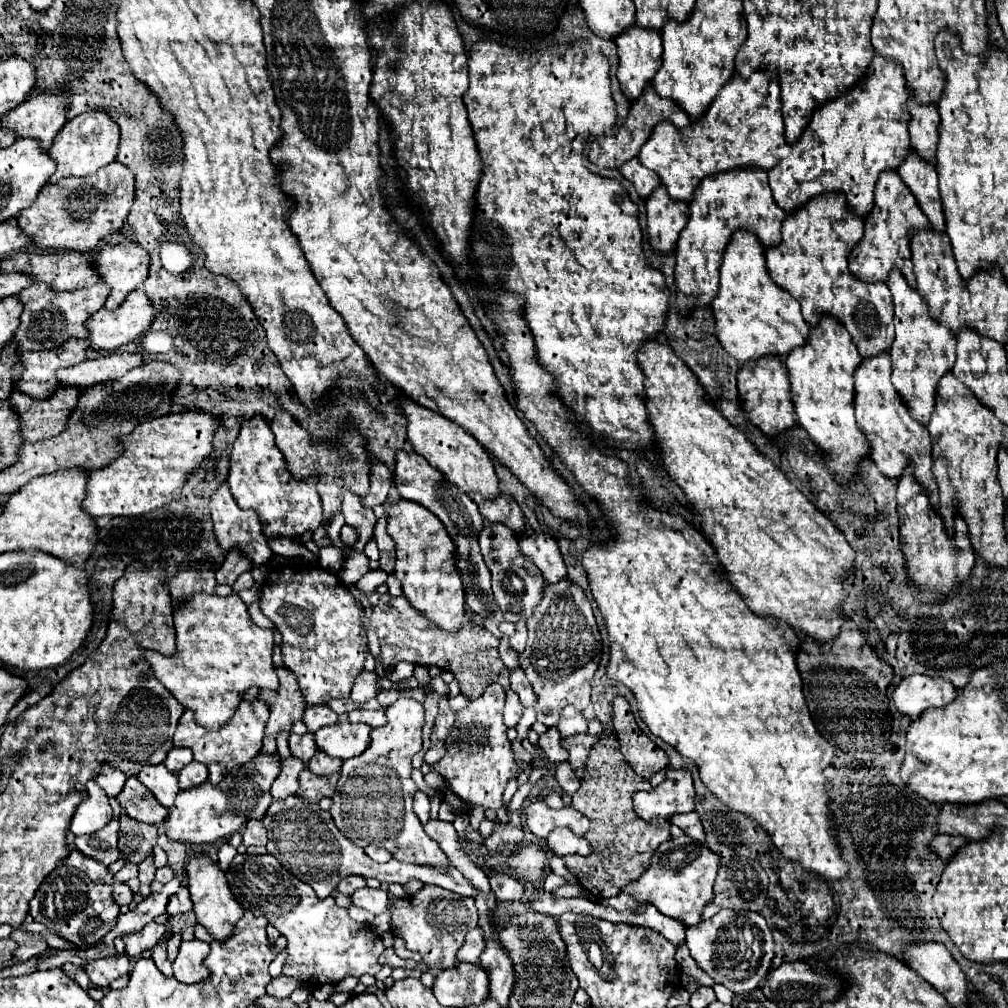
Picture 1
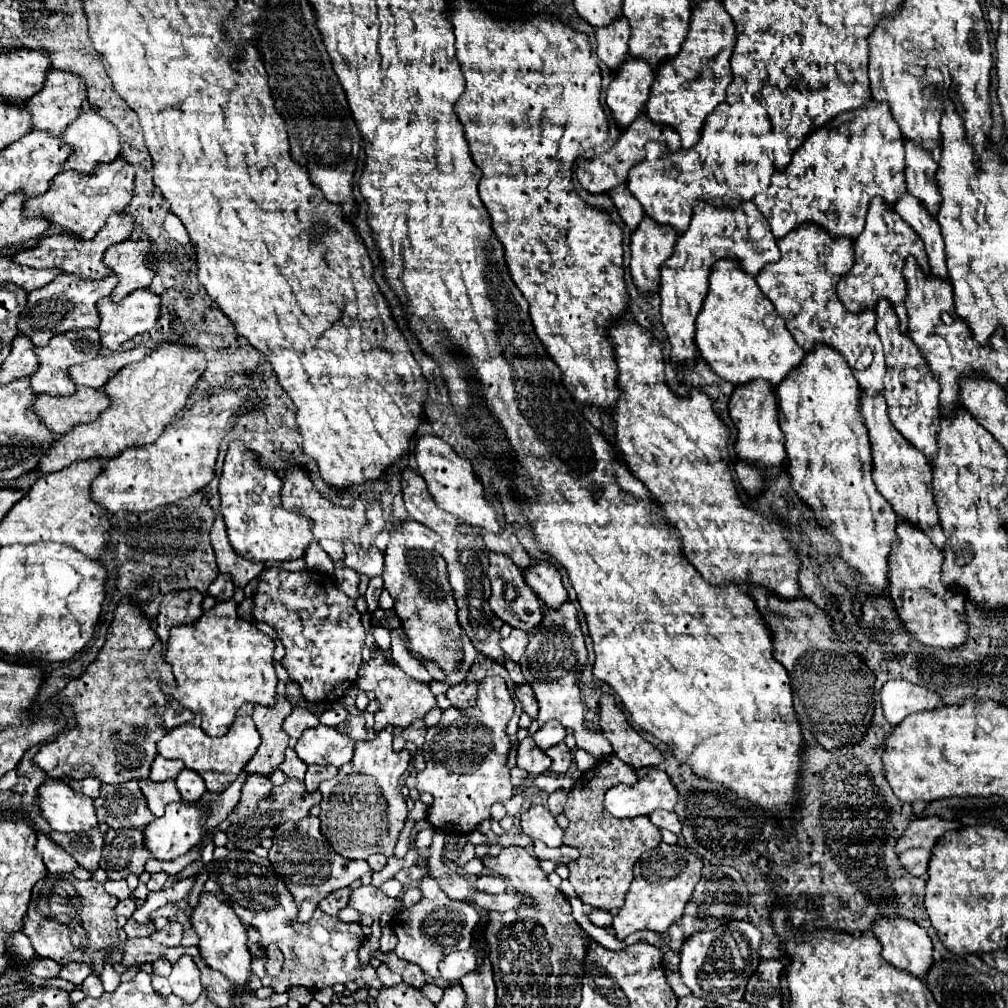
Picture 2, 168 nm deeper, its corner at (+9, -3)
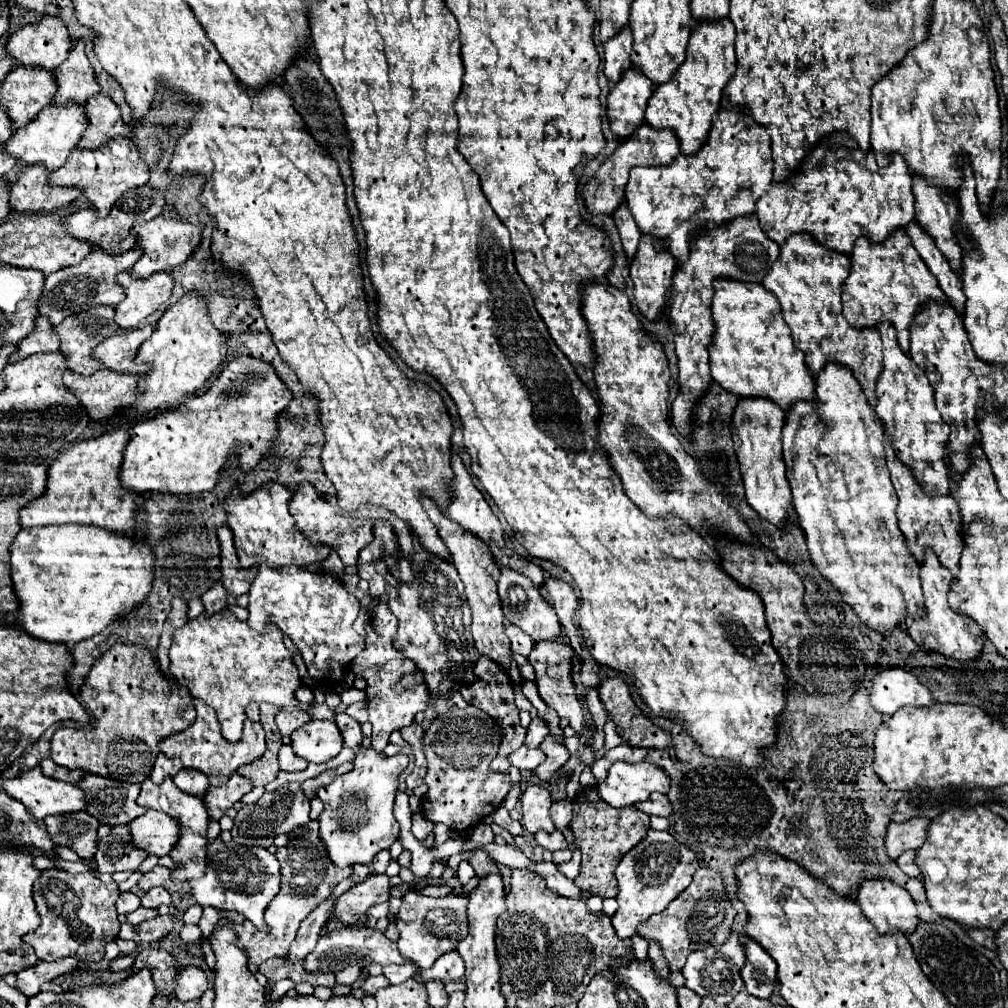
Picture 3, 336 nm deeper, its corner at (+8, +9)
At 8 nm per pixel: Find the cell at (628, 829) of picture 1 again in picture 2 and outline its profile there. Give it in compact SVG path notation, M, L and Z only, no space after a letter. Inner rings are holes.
M609 755L607 759L603 757L601 761L597 761L575 781L575 787L567 795L565 803L565 817L569 819L569 827L563 835L563 843L579 851L579 859L569 865L569 881L585 905L605 911L619 909L623 905L627 887L633 881L633 865L639 861L641 853L661 843L659 831L649 823L647 817L615 819L613 815L605 813L605 791L609 791L617 783L631 785L633 781L637 781L635 771L629 765L621 763L615 755Z

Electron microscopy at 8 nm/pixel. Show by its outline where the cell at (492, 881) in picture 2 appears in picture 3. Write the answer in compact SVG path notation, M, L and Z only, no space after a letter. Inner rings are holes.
M476 849L474 857L468 859L468 863L474 867L478 877L486 877L486 873L500 873L500 867L496 861L492 861L482 849Z

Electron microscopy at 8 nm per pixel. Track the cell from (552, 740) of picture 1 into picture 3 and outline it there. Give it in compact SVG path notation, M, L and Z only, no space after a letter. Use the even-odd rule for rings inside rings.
M522 745L520 749L516 749L514 753L508 755L508 761L510 761L516 769L520 769L520 771L534 771L534 769L544 761L544 757L546 757L546 755L542 753L540 747L530 749L530 747Z

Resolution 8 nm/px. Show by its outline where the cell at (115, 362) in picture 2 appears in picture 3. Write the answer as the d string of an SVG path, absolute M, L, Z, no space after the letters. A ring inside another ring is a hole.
M148 325L144 331L128 331L122 335L112 335L104 343L92 349L92 357L102 363L106 369L114 369L116 373L138 373L134 365L134 357L138 347L152 335L154 327Z

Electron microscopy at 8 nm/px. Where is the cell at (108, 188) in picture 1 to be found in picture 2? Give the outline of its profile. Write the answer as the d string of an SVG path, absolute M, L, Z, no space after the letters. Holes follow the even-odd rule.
M117 157L109 165L97 167L93 173L63 171L59 177L53 179L55 189L51 185L45 195L25 201L25 215L45 217L61 231L71 231L75 235L81 235L81 239L93 239L97 231L105 225L107 217L125 211L133 197L133 179L135 169L123 157Z

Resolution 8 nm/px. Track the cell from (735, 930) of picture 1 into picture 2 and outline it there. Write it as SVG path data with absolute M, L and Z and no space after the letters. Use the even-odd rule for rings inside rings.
M731 921L729 925L721 925L721 929L695 933L689 941L685 941L679 955L681 979L695 997L705 999L707 1003L725 1007L731 1001L741 1001L745 995L745 985L761 961L759 945L761 933L749 921Z

